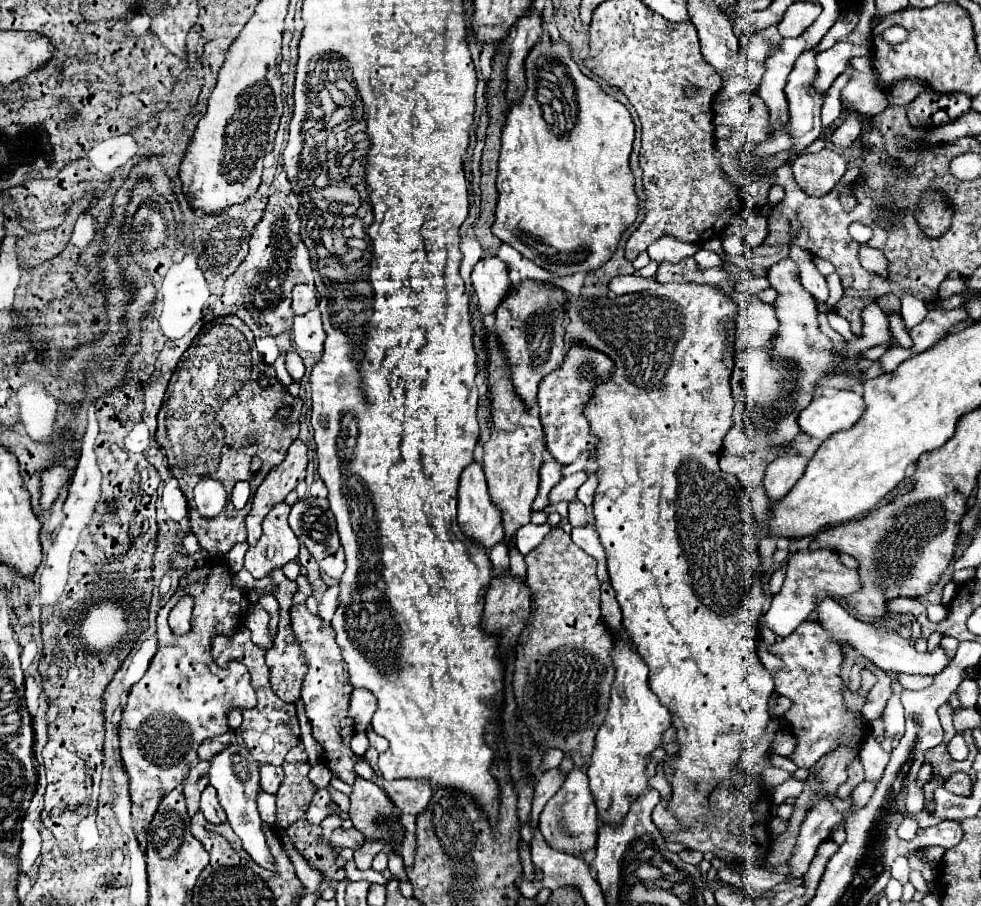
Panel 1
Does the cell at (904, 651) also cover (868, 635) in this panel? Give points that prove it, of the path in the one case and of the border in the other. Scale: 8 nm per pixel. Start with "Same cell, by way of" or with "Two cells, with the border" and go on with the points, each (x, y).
Same cell, by way of (885, 646)

